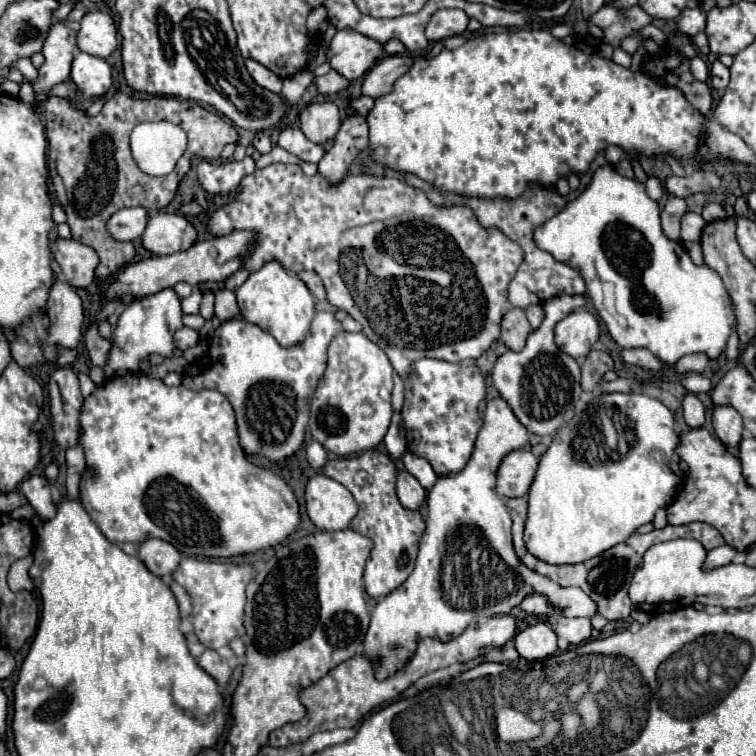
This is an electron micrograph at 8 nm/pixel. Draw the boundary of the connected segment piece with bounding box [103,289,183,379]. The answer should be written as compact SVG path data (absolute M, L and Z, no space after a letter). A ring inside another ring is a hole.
M163 289L155 295L149 295L149 297L143 297L143 299L133 299L125 307L125 311L121 313L119 323L115 327L113 347L111 347L107 363L103 367L105 377L113 379L113 377L119 377L119 375L129 375L131 371L141 371L141 363L151 353L171 357L173 335L175 335L177 329L183 327L181 317L183 317L181 301L179 301L179 297L173 289ZM169 323L171 323L171 333L169 333Z

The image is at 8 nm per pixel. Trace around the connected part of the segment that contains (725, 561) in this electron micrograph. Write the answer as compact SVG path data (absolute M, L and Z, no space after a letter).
M721 545L721 547L711 549L711 551L707 553L703 567L705 567L705 571L711 571L711 569L717 569L717 567L729 565L729 563L735 559L735 555L737 555L737 551L735 551L733 547L729 547L729 545Z

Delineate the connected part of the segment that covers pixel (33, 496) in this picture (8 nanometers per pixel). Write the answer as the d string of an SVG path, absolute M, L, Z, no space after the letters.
M30 475L19 485L21 493L27 497L35 513L43 519L51 519L55 515L55 505L49 491L49 481L41 475Z

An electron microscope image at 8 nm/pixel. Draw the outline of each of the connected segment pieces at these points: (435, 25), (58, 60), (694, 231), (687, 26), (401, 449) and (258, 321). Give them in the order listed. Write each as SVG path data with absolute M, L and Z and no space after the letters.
M441 9L437 11L429 25L427 25L427 39L429 41L441 41L453 35L461 35L469 25L469 17L461 9Z
M65 23L51 25L49 35L45 39L45 47L43 47L45 63L39 67L39 75L33 81L33 91L35 91L33 109L43 99L47 99L49 91L57 83L69 79L73 51L75 51L75 33Z
M685 213L681 219L681 241L699 241L705 223L699 213Z
M685 9L677 27L687 35L697 35L705 29L705 23L707 23L707 13L703 9Z
M393 413L393 419L391 419L391 425L389 425L389 431L383 439L385 447L387 447L387 453L393 457L393 459L401 459L401 455L407 451L407 441L405 441L405 427L401 423L401 413Z
M271 259L259 271L253 271L247 281L237 287L235 295L243 319L269 331L283 347L301 343L305 339L309 323L315 315L313 295L309 287L305 287L305 283L297 275L285 271L285 267L281 267L277 259Z

